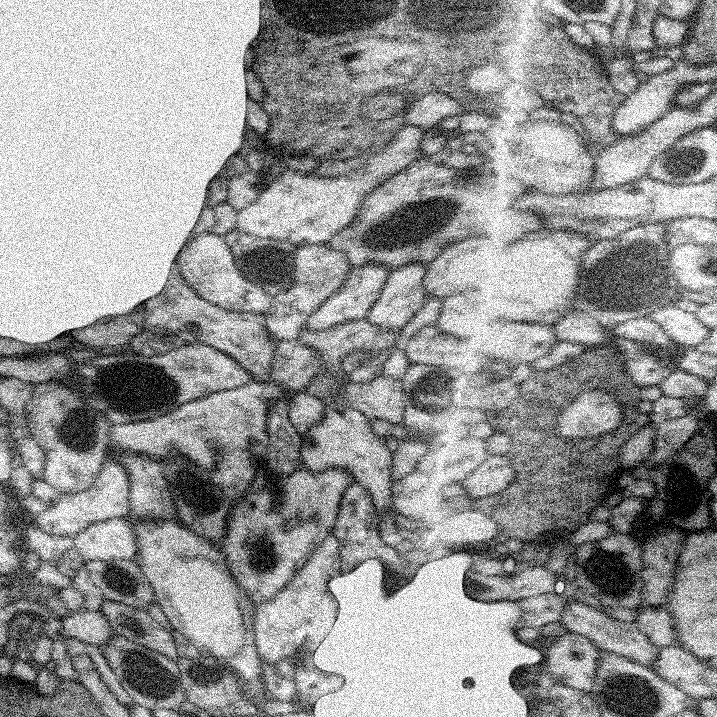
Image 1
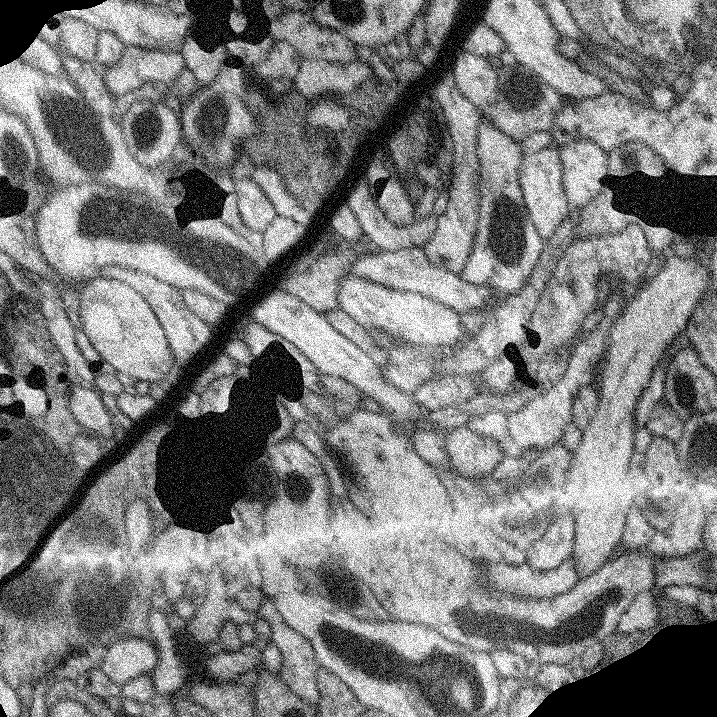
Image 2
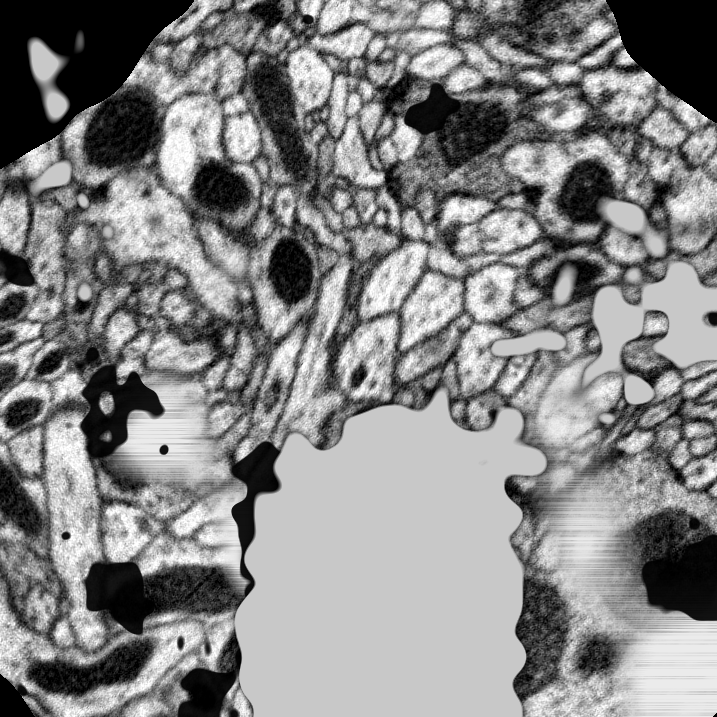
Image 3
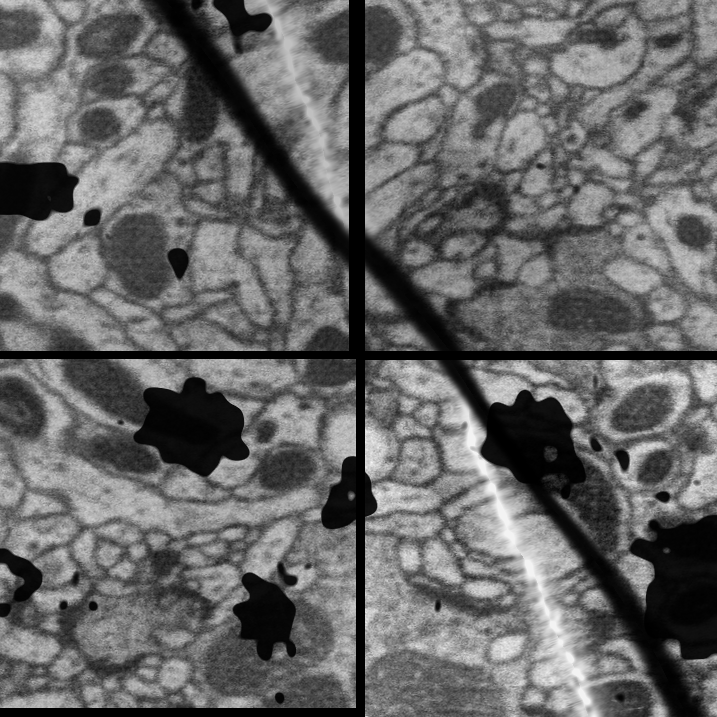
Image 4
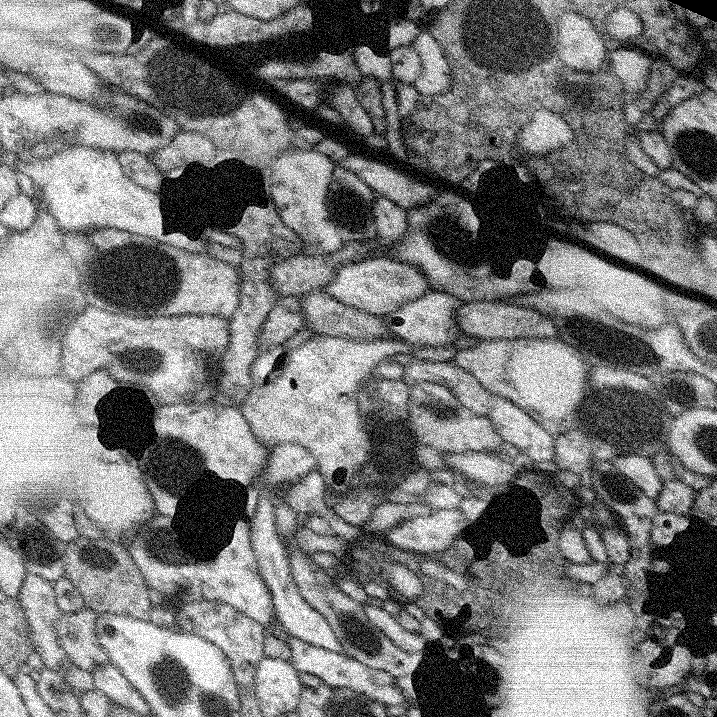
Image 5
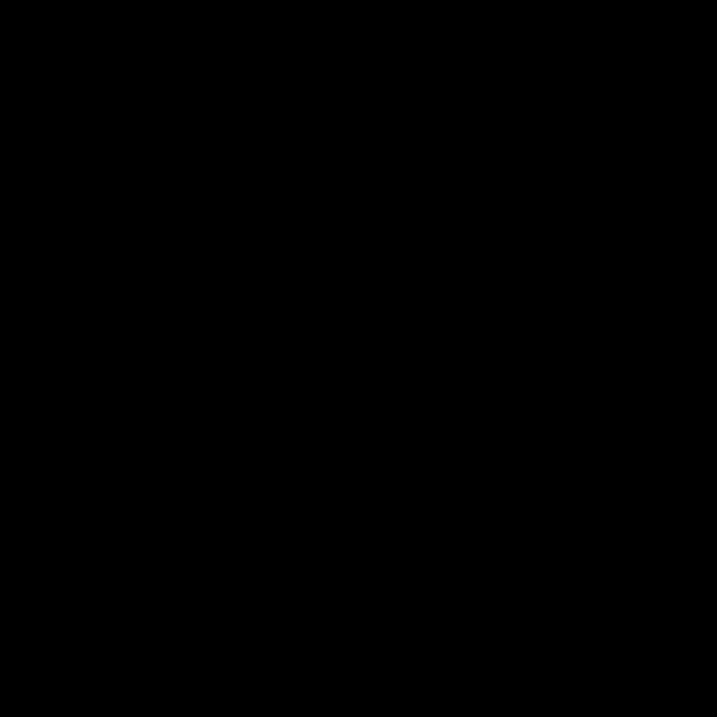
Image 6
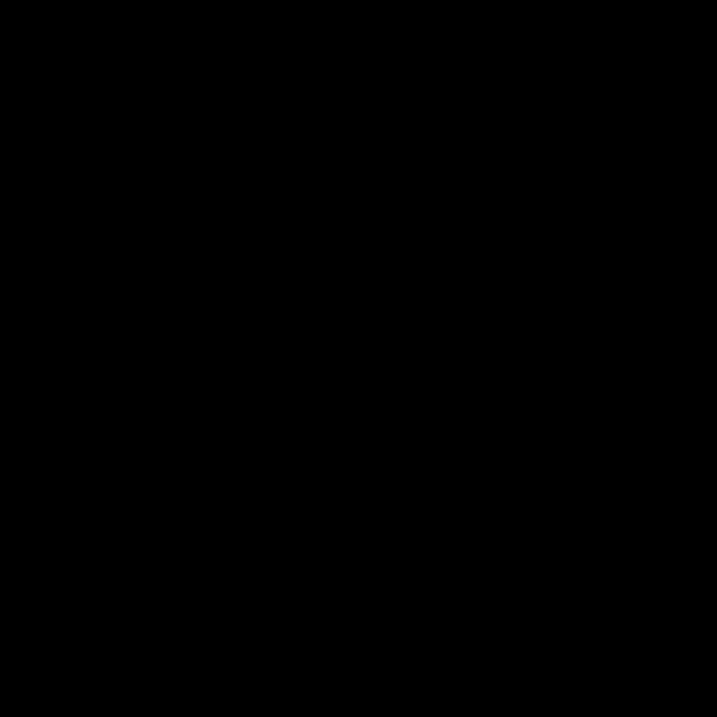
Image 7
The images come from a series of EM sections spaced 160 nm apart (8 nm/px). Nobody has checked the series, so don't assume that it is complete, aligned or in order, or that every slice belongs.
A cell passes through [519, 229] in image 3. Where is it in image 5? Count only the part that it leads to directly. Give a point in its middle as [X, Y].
[571, 453]

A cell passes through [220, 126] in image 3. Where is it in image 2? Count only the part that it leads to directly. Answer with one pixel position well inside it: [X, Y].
[583, 166]

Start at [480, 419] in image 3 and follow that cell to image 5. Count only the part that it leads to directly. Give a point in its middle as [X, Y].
[377, 285]

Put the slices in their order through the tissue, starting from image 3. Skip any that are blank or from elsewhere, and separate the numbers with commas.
3, 4, 2, 1, 5

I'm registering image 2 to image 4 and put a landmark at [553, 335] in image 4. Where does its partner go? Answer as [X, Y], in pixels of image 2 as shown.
[311, 182]

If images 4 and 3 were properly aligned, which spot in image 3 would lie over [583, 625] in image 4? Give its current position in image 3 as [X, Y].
[673, 407]

